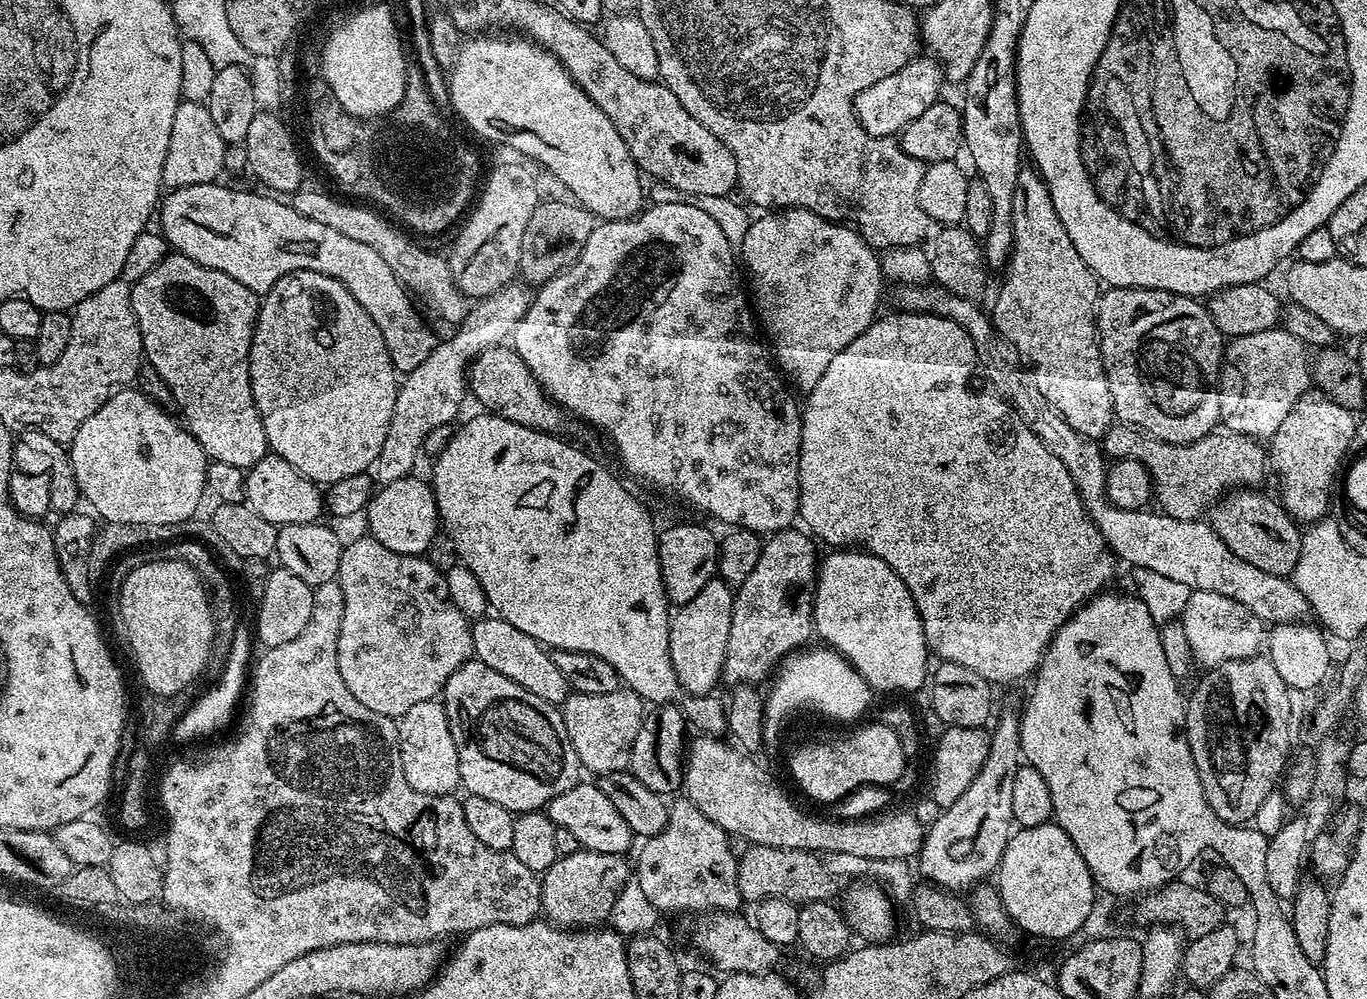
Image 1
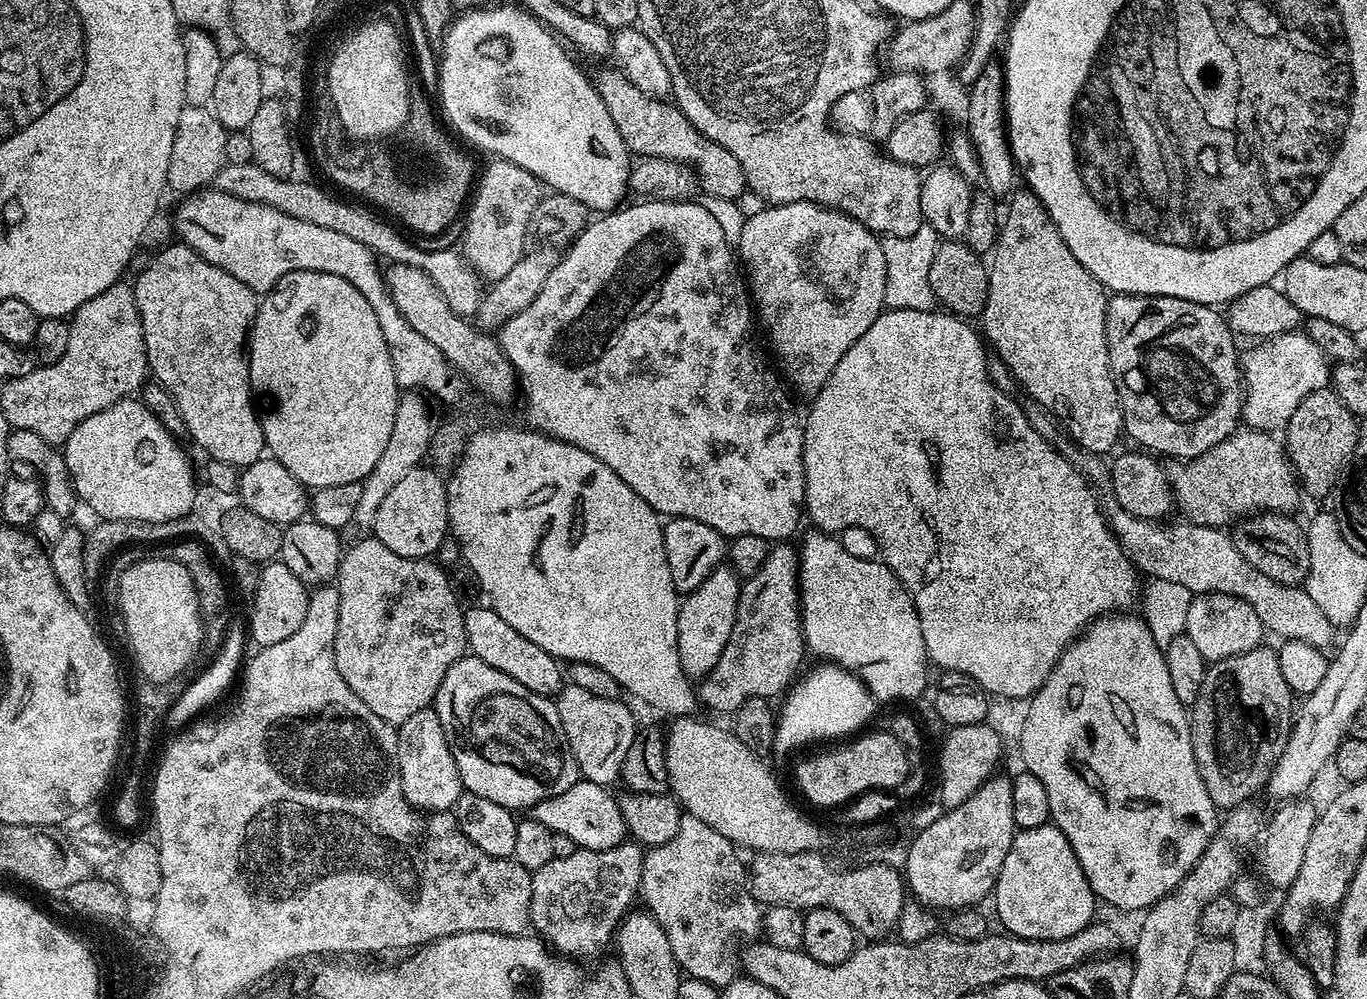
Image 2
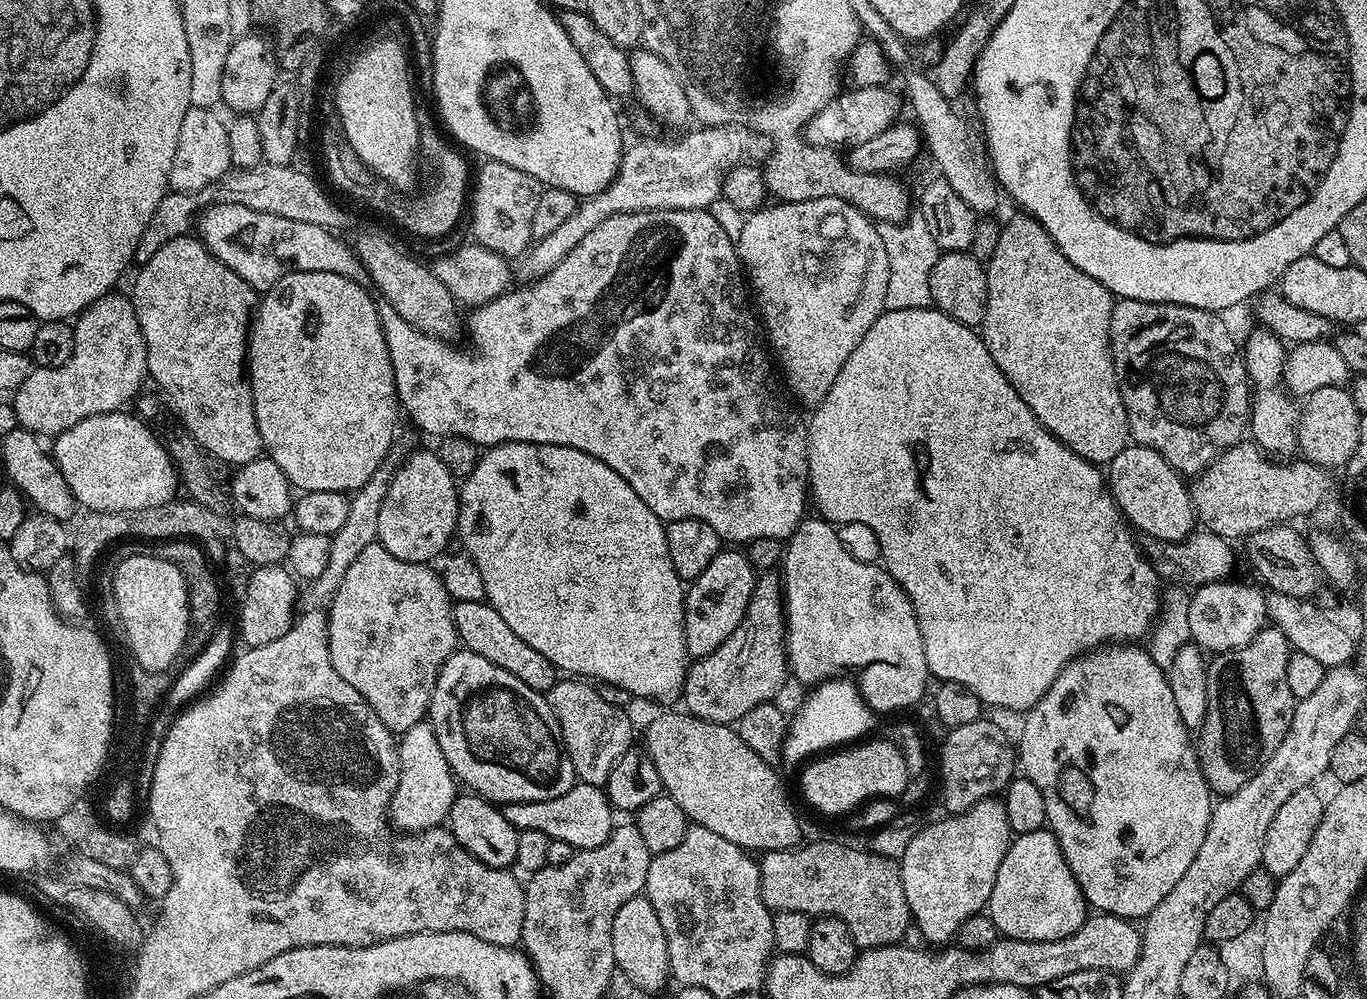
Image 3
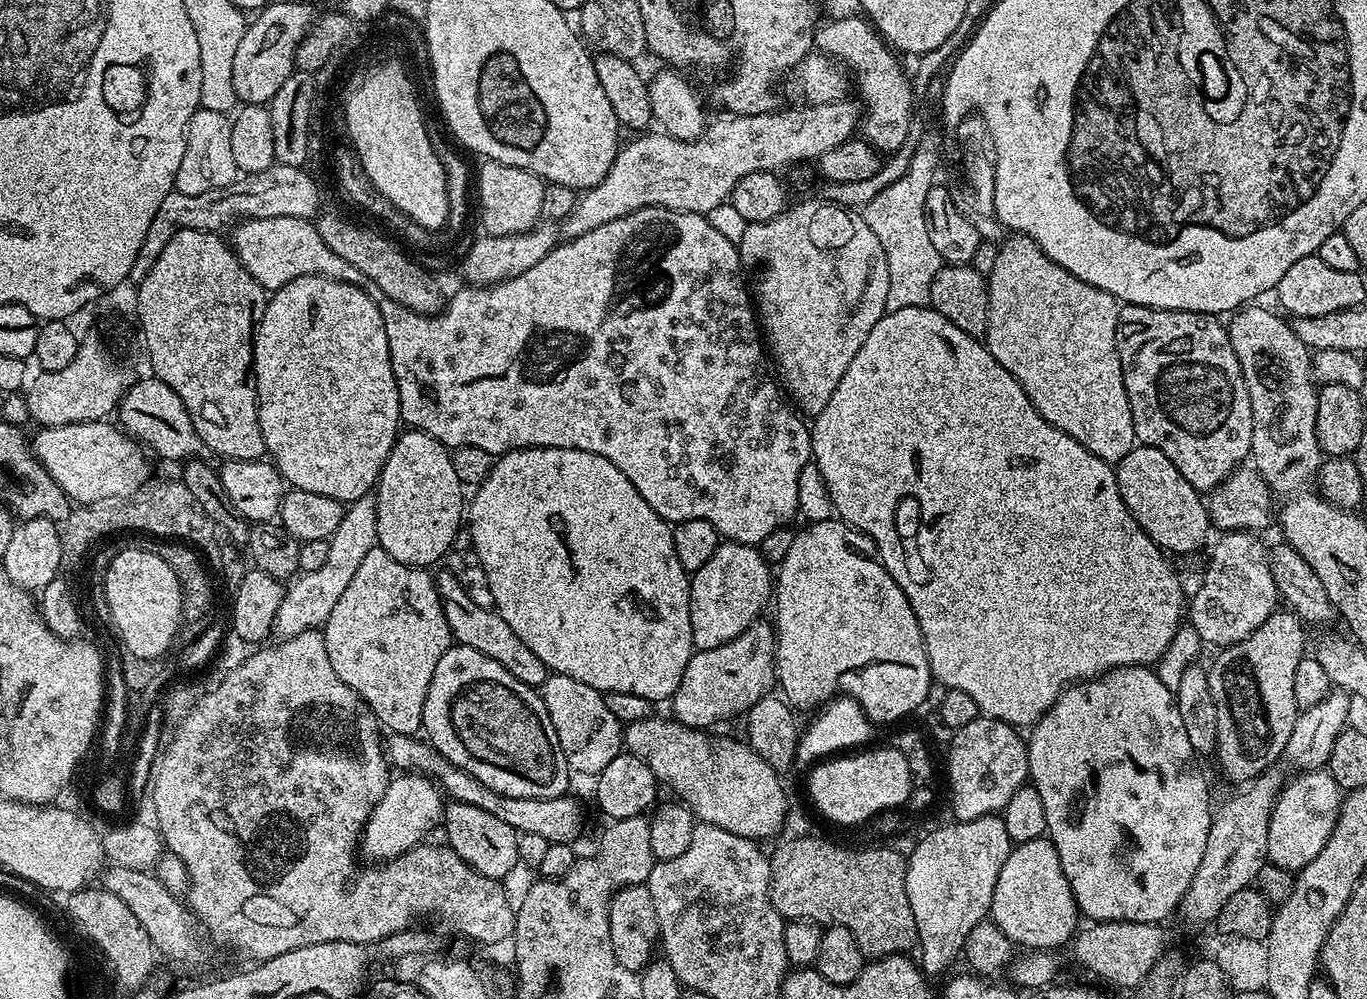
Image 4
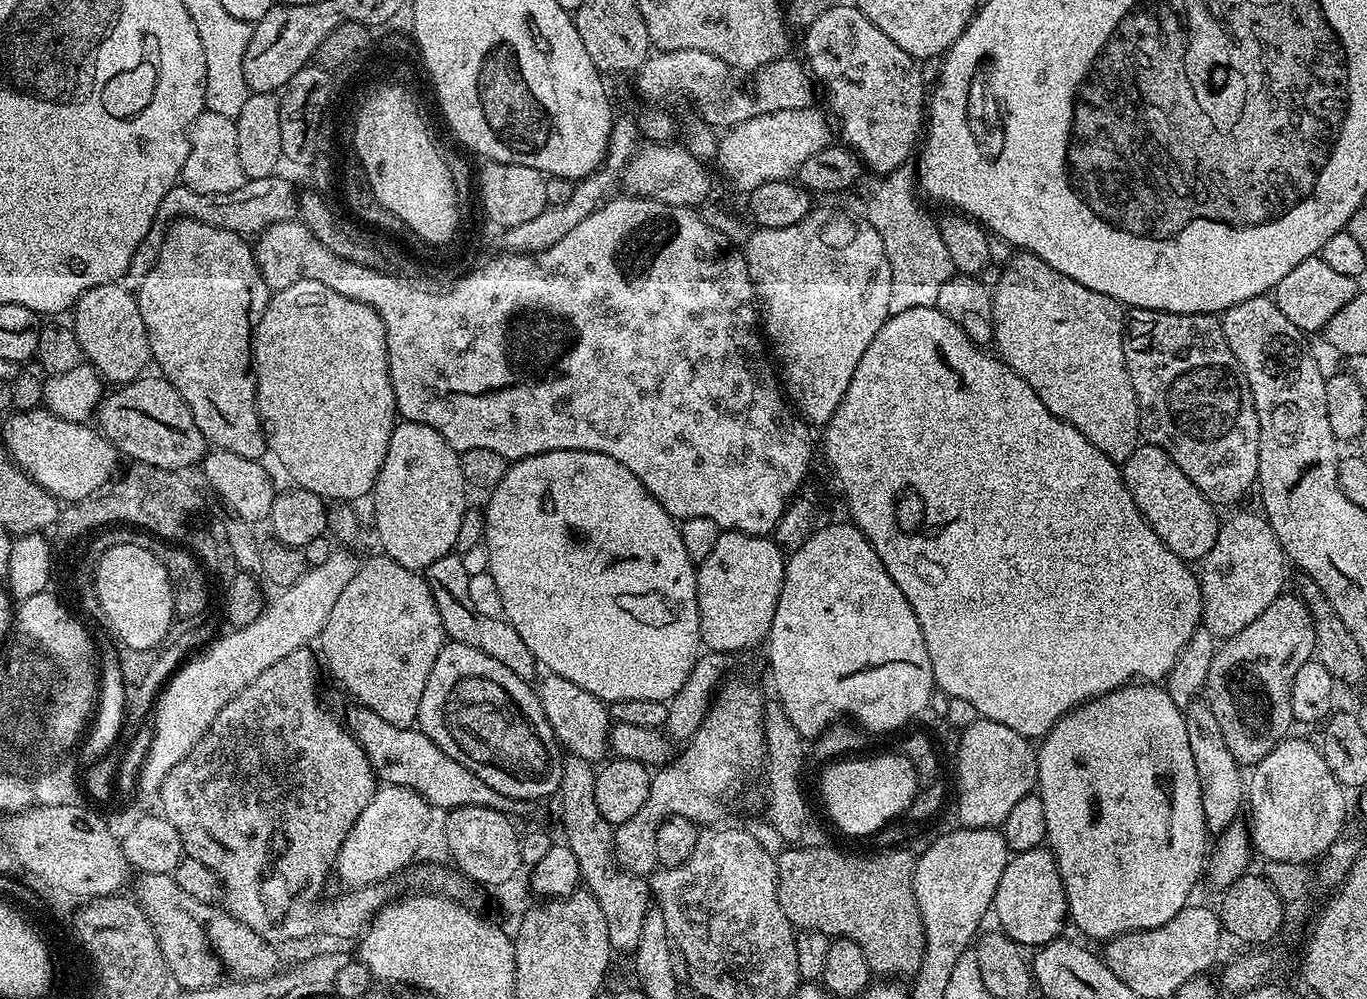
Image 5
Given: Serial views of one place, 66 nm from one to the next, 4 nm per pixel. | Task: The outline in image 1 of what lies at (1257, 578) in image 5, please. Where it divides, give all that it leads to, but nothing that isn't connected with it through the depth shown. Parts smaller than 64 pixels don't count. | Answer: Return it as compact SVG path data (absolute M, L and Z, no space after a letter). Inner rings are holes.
M1193 592L1182 617L1186 630L1186 642L1190 642L1193 661L1201 669L1216 668L1222 662L1242 660L1257 655L1266 640L1266 625L1259 620L1242 602L1226 598L1222 594Z

